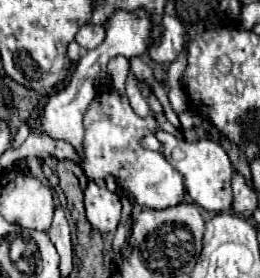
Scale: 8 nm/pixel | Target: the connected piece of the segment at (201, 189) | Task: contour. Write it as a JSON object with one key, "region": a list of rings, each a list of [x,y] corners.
{"region":[[[157,130],[155,136],[163,146],[161,154],[165,156],[165,160],[183,174],[187,194],[193,198],[193,202],[207,212],[215,212],[215,214],[227,212],[231,208],[231,200],[233,200],[231,176],[235,170],[231,166],[227,152],[221,148],[221,144],[215,140],[209,140],[209,138],[199,140],[199,142],[187,142],[177,136],[167,134],[165,130]]]}

